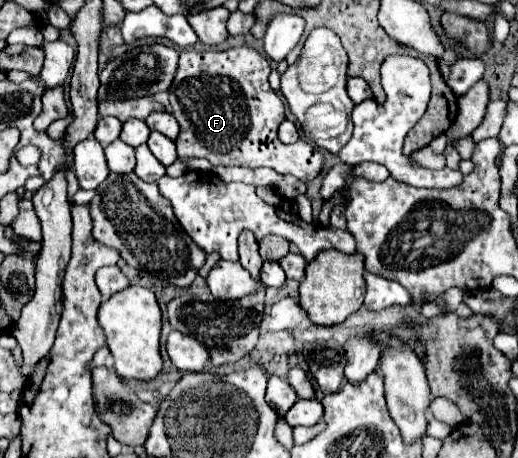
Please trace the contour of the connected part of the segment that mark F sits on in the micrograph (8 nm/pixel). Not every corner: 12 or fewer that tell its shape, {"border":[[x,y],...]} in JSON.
{"border":[[254,48],[184,50],[170,112],[180,158],[310,182]]}

